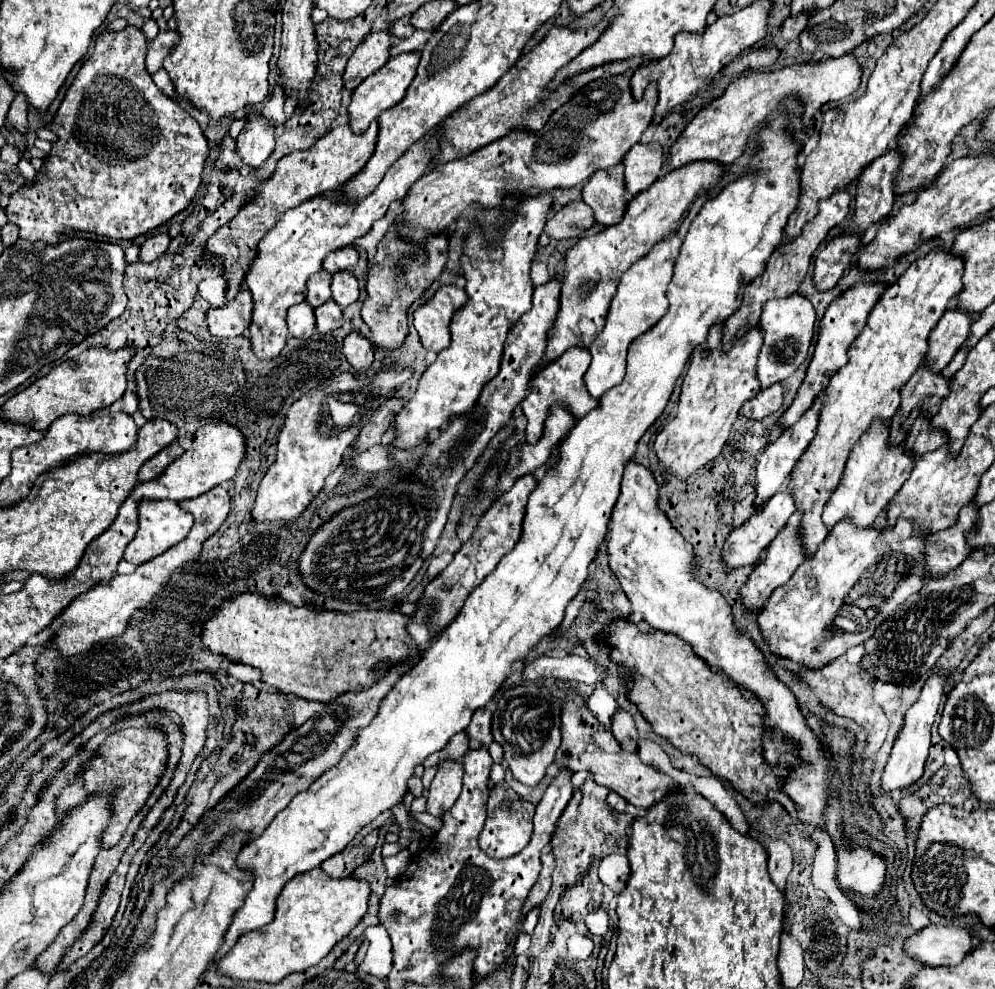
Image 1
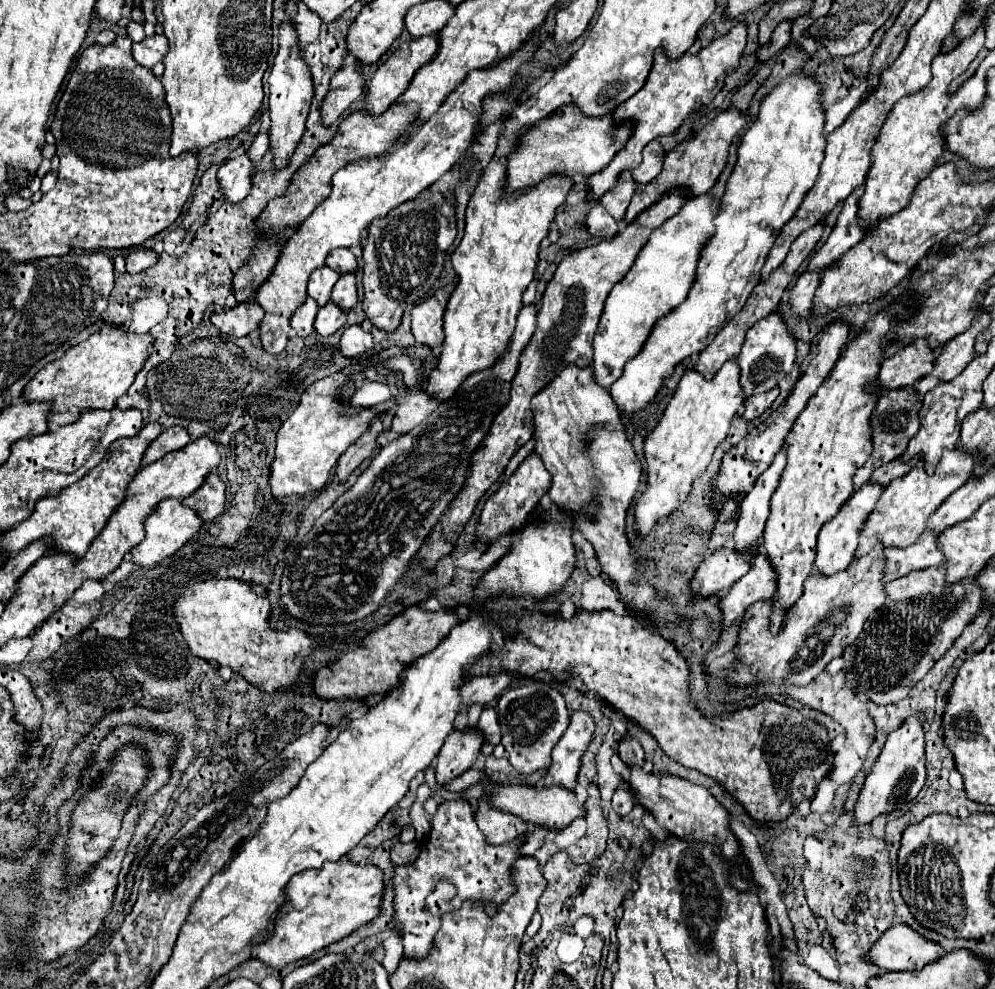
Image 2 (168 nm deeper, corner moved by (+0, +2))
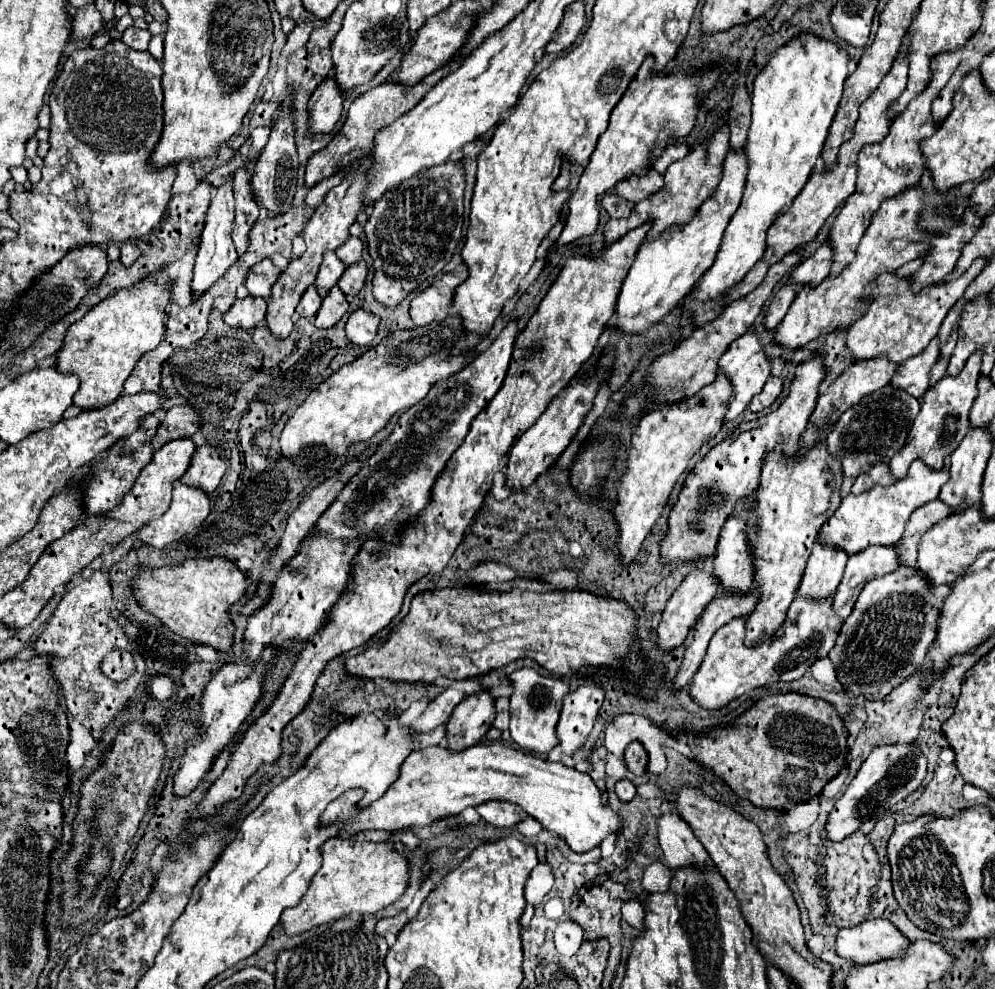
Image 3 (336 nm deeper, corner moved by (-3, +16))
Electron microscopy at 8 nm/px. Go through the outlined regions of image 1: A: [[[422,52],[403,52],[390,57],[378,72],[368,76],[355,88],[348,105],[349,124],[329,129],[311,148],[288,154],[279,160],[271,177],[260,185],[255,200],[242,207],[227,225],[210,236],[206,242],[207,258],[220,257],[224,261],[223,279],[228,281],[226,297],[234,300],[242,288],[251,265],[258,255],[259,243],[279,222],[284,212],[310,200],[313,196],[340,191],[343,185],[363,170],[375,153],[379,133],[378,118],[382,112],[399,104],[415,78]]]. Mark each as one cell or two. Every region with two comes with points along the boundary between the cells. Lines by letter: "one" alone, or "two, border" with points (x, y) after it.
A: two, border (377, 119), (362, 132), (358, 133), (350, 128), (350, 124)

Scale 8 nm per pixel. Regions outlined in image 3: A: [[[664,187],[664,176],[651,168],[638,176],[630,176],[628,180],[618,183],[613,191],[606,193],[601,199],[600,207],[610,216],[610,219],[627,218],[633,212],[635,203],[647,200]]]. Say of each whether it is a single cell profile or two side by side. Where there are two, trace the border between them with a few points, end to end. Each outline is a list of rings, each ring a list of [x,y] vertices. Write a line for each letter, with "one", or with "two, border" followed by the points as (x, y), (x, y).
A: two, border (613, 191), (623, 198), (635, 202)

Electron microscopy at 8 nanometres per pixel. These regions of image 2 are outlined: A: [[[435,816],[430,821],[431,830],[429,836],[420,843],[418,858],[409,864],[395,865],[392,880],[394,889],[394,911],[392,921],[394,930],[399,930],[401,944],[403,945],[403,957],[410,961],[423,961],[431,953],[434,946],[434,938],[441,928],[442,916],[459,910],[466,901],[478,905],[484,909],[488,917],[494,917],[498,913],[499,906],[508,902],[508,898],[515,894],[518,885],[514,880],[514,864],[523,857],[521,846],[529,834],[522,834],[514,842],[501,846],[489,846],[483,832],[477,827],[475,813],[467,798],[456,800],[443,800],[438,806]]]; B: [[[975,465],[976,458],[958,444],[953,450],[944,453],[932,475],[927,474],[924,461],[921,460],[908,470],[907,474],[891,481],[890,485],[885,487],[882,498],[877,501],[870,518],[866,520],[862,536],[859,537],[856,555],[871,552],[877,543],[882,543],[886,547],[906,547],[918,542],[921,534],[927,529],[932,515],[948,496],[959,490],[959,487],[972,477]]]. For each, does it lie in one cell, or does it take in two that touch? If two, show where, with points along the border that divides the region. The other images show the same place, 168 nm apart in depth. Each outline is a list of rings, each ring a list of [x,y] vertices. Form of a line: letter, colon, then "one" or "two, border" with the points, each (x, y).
A: one
B: one

